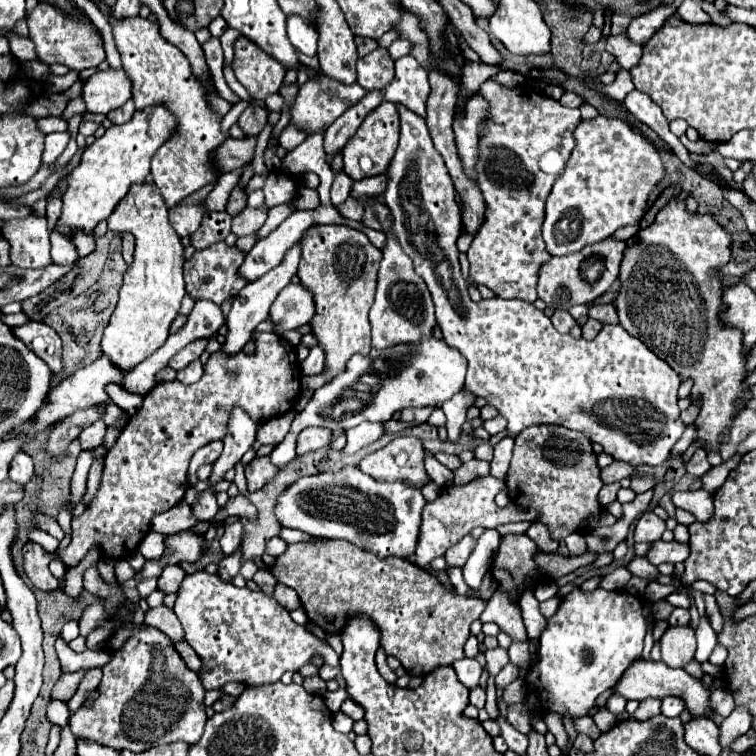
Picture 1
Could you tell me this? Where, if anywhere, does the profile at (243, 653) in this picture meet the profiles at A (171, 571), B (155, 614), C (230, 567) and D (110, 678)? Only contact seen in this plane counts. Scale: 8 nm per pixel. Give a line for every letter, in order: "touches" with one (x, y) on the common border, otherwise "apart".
A: touches (180, 584)
B: touches (179, 622)
C: touches (221, 579)
D: touches (202, 682)

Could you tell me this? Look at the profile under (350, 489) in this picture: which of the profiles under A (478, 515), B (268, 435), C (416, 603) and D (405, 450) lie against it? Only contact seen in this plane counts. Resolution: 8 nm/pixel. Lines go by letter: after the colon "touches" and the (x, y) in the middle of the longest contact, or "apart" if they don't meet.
A: touches (419, 527)
B: apart
C: touches (363, 548)
D: touches (385, 481)

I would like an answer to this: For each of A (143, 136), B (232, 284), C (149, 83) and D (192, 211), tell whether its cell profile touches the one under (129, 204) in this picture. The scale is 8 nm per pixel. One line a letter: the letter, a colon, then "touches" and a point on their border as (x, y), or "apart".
A: touches (123, 197)
B: touches (183, 278)
C: touches (161, 195)
D: touches (171, 225)

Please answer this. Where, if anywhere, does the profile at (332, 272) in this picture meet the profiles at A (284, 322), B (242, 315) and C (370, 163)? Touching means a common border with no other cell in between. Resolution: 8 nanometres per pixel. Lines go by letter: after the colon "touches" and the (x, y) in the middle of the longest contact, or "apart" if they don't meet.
A: touches (313, 300)
B: touches (300, 257)
C: apart

